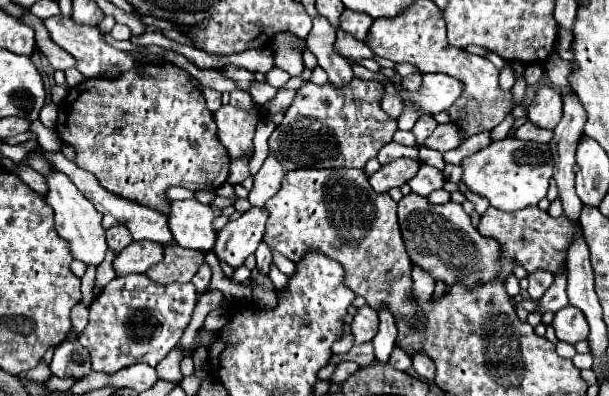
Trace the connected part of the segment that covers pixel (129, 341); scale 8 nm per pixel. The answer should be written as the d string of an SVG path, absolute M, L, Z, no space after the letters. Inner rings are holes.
M122 275L114 277L102 293L90 305L90 323L78 337L78 341L88 349L92 359L92 369L112 375L124 367L146 363L156 367L180 341L186 325L190 323L194 305L198 301L192 283L172 283L158 289L146 275ZM144 311L144 337L130 335L134 327L134 317Z

